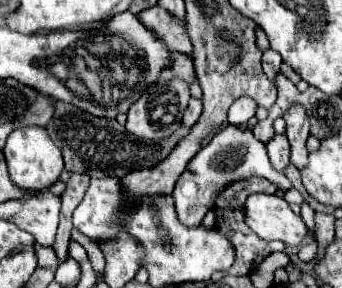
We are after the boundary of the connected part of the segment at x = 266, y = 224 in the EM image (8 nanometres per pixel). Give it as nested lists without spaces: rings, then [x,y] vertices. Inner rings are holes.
[[[257,193],[245,201],[245,221],[265,241],[283,241],[297,247],[307,237],[307,227],[279,195]]]

